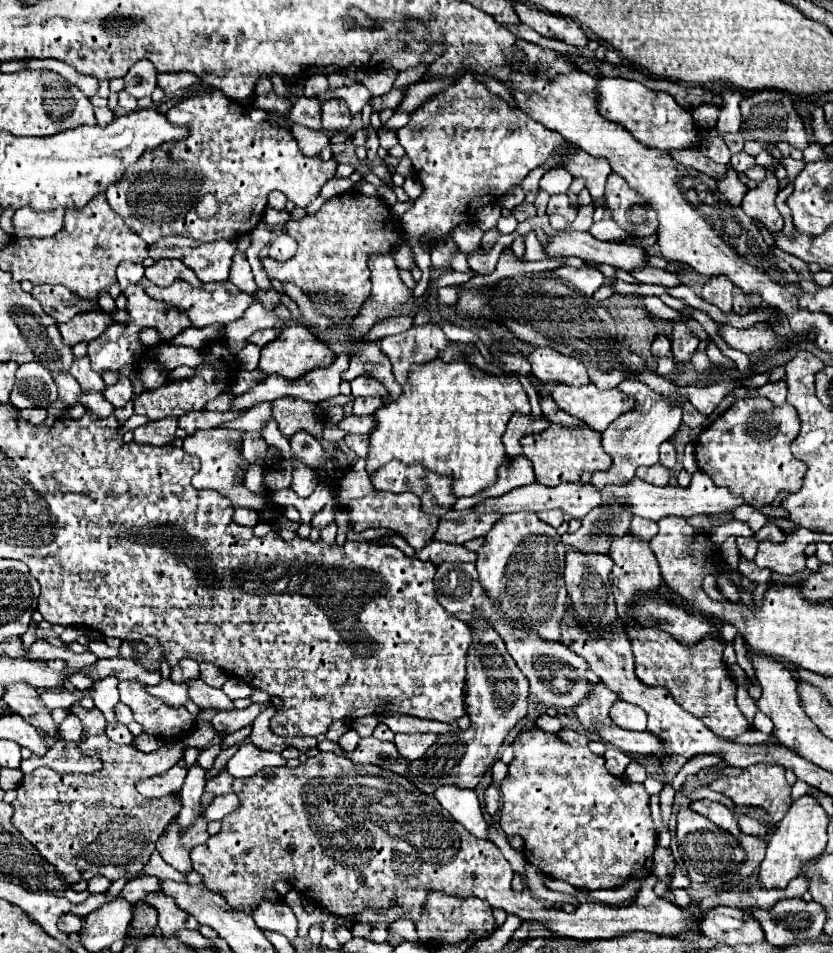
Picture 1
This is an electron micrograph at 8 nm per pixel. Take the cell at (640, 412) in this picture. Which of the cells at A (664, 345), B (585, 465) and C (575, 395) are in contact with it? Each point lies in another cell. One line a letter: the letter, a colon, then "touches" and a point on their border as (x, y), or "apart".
A: apart
B: touches (608, 454)
C: touches (626, 411)

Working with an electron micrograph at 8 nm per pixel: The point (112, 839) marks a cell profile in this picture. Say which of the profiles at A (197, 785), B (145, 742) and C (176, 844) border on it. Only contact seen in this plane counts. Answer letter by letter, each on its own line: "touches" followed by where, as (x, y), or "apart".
A: touches (181, 805)
B: touches (143, 750)
C: touches (162, 832)

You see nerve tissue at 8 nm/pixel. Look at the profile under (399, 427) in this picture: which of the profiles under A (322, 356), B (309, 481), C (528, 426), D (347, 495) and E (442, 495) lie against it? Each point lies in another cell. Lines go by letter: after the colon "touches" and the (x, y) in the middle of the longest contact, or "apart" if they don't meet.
A: apart
B: apart
C: touches (505, 430)
D: touches (365, 468)
E: touches (423, 469)

